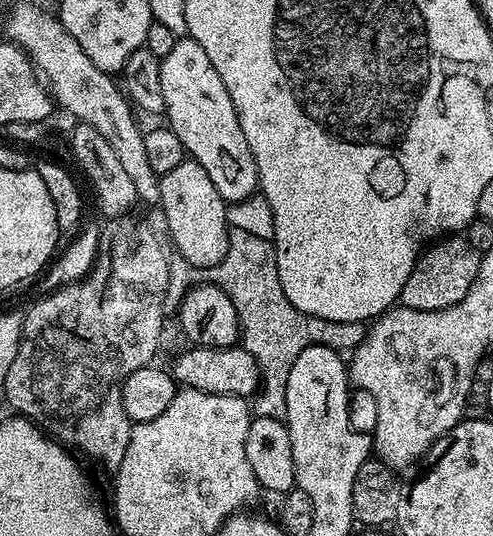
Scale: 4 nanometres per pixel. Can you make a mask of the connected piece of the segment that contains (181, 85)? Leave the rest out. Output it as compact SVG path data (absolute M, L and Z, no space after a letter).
M182 37L175 41L172 53L160 61L160 85L166 105L165 122L172 133L180 137L180 145L184 145L187 156L208 173L212 185L216 185L216 193L220 193L227 204L238 203L255 194L259 190L258 170L252 149L248 149L248 140L244 138L244 129L240 129L240 117L236 117L232 97L228 97L220 73L212 69L208 53L200 49L196 40Z

